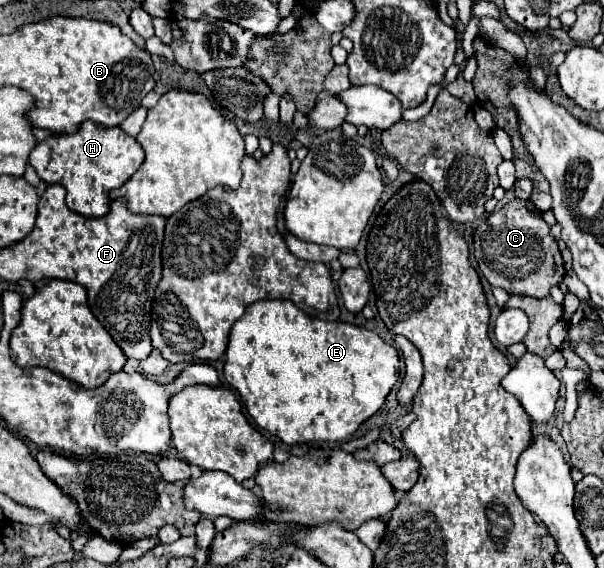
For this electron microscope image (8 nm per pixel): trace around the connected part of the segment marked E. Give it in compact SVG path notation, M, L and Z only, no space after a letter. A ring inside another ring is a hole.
M258 301L246 307L230 331L224 377L238 391L254 423L286 445L308 441L346 441L386 401L398 381L400 355L374 331L342 321L320 321L302 315L290 301Z

